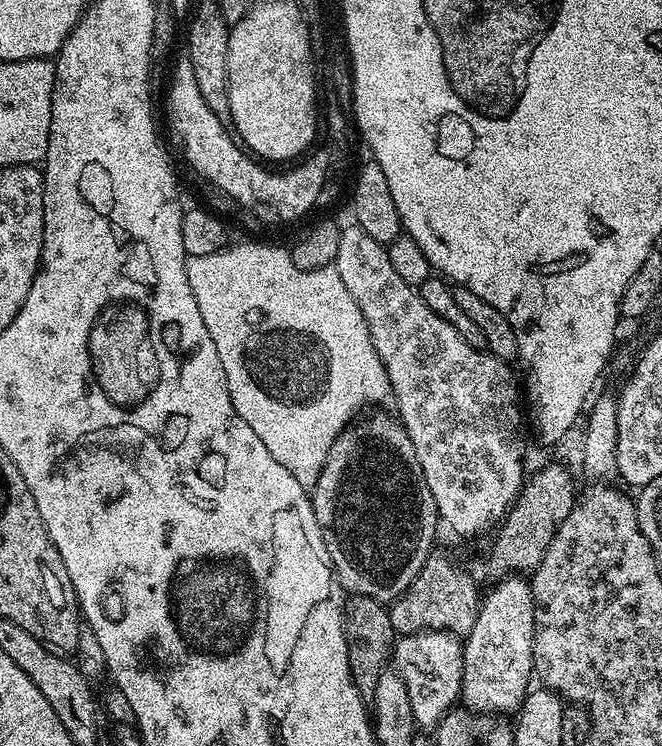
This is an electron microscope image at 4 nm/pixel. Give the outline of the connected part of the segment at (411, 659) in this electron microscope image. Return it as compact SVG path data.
M415 632L397 639L391 663L402 682L406 682L410 710L421 729L435 729L440 719L460 700L463 661L461 641L448 632Z

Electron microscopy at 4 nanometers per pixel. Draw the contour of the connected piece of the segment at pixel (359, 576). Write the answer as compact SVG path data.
M383 411L361 415L338 434L310 495L312 509L330 554L335 583L353 596L391 602L403 594L410 582L414 582L426 558L433 555L438 517L434 494L430 494L430 486L426 486L426 474L422 474L410 434L406 434L395 415L383 416L380 412Z

